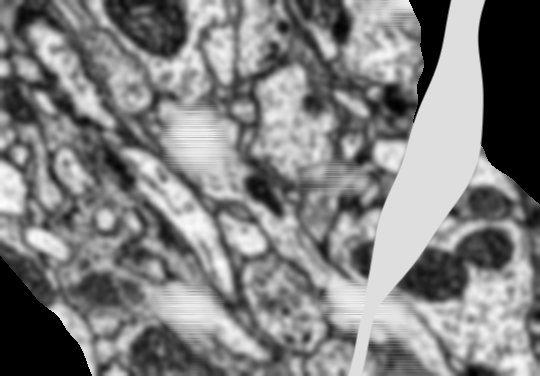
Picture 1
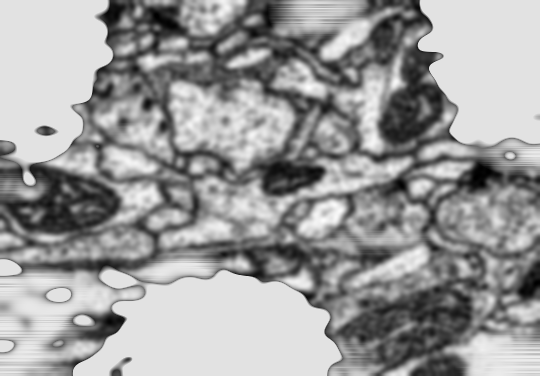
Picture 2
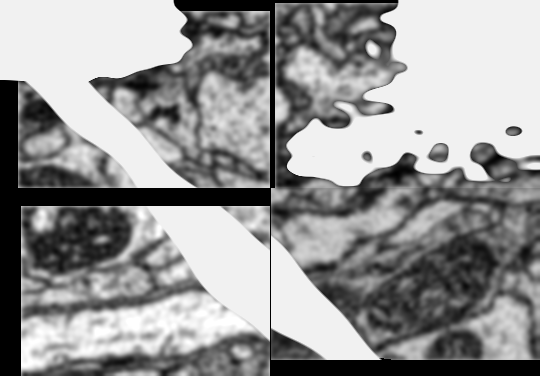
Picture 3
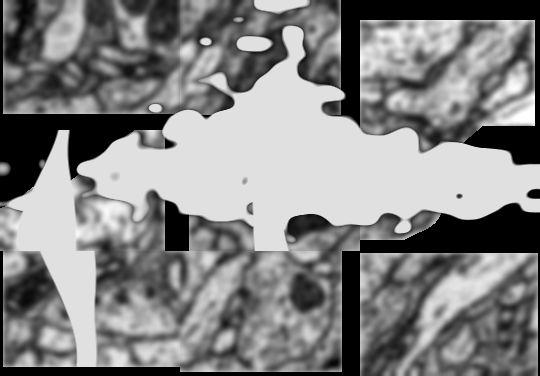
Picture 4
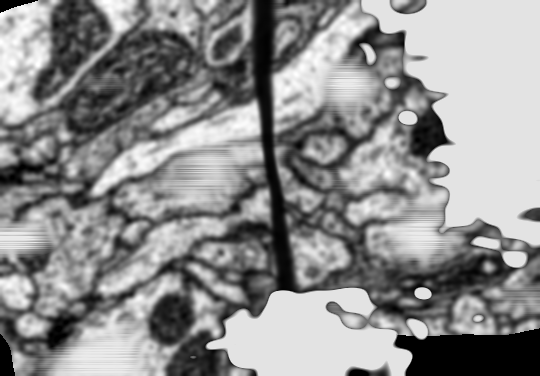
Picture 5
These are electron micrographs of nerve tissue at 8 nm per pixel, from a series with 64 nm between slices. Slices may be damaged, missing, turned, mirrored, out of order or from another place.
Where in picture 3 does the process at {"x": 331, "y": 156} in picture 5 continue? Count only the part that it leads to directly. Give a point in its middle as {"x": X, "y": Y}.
{"x": 170, "y": 249}

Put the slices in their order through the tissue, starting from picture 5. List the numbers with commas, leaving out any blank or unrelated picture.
5, 4, 1, 2, 3

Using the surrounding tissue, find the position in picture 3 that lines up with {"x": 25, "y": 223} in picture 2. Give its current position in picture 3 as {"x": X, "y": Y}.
{"x": 35, "y": 261}

